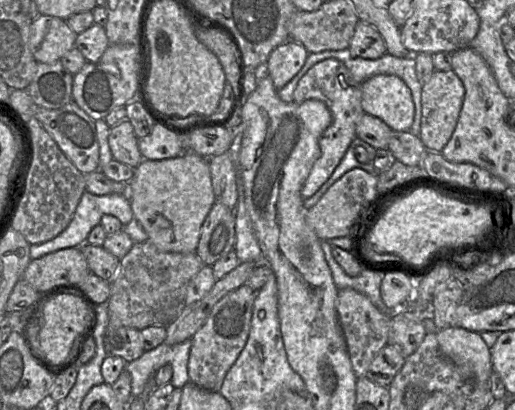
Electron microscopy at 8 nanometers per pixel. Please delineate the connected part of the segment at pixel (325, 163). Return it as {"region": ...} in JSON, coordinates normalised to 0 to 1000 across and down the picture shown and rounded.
{"region":[[[647,141],[610,159],[579,202],[569,229],[569,249],[584,254],[602,241],[619,244],[631,251],[645,280],[645,300],[619,341],[621,380],[610,398],[586,456],[584,478],[588,488],[608,478],[639,437],[668,383],[682,346],[691,337],[691,305],[709,276],[701,256],[701,205],[685,190],[664,151]]]}

